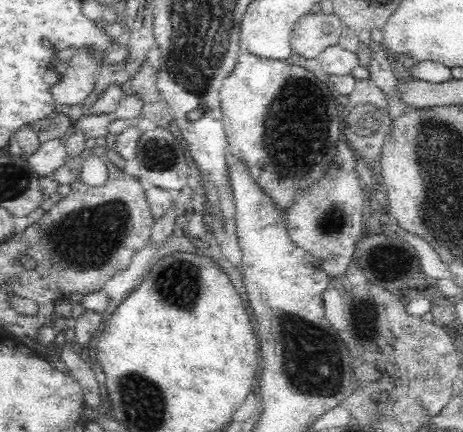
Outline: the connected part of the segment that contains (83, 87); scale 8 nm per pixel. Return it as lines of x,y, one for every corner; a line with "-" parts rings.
75,51
61,80
50,88
58,107
82,104
94,89
97,69
98,60
93,51

